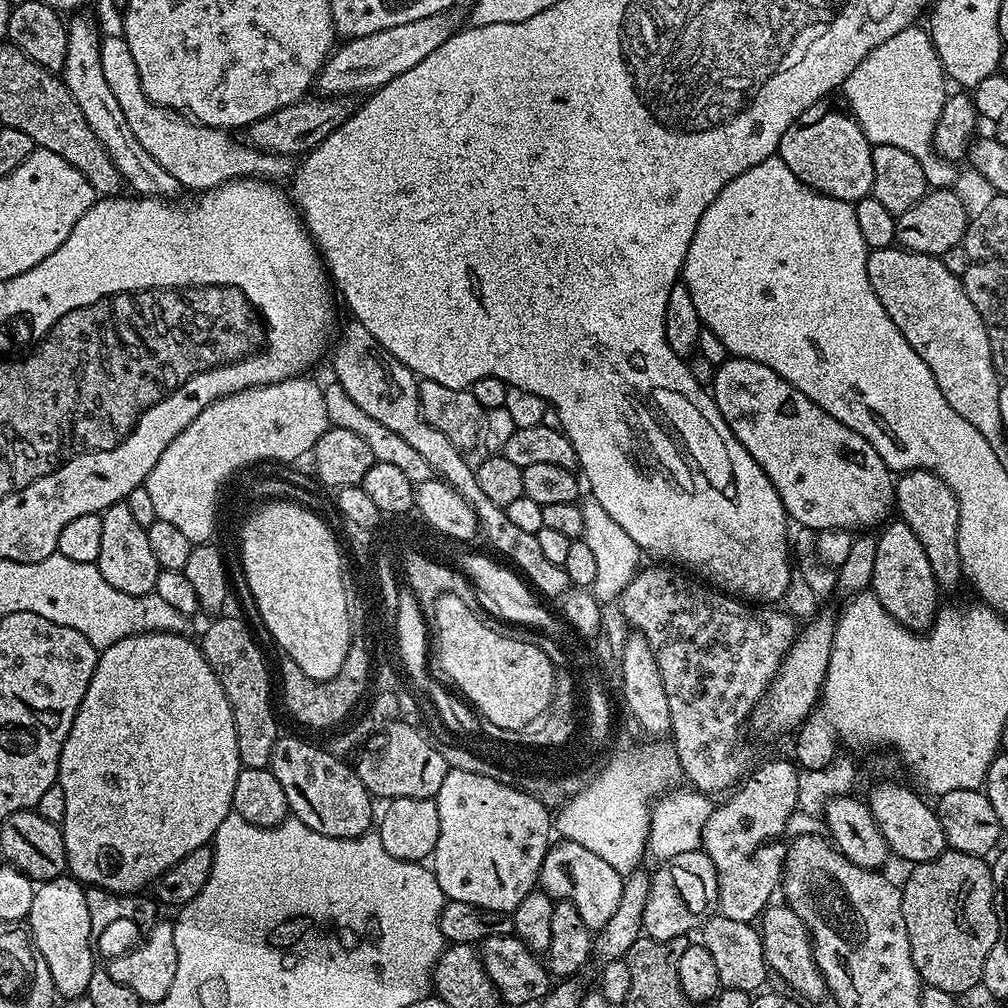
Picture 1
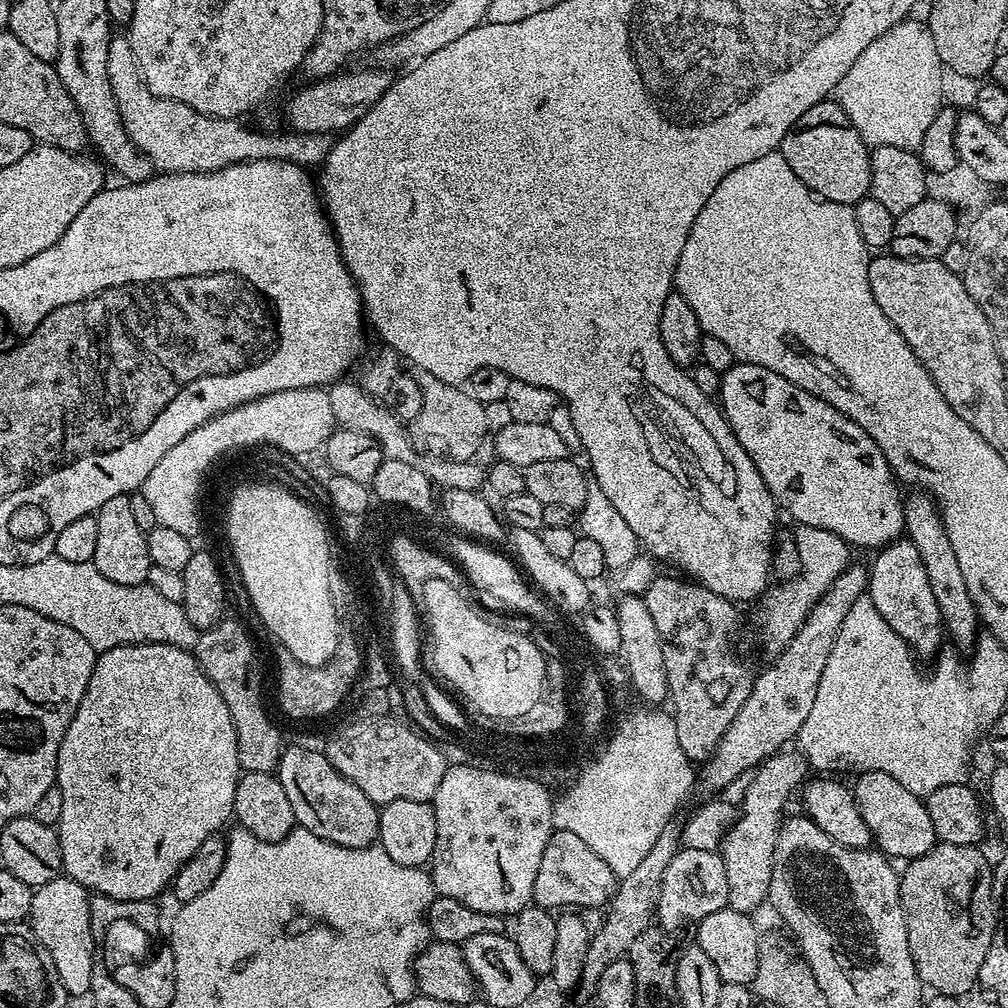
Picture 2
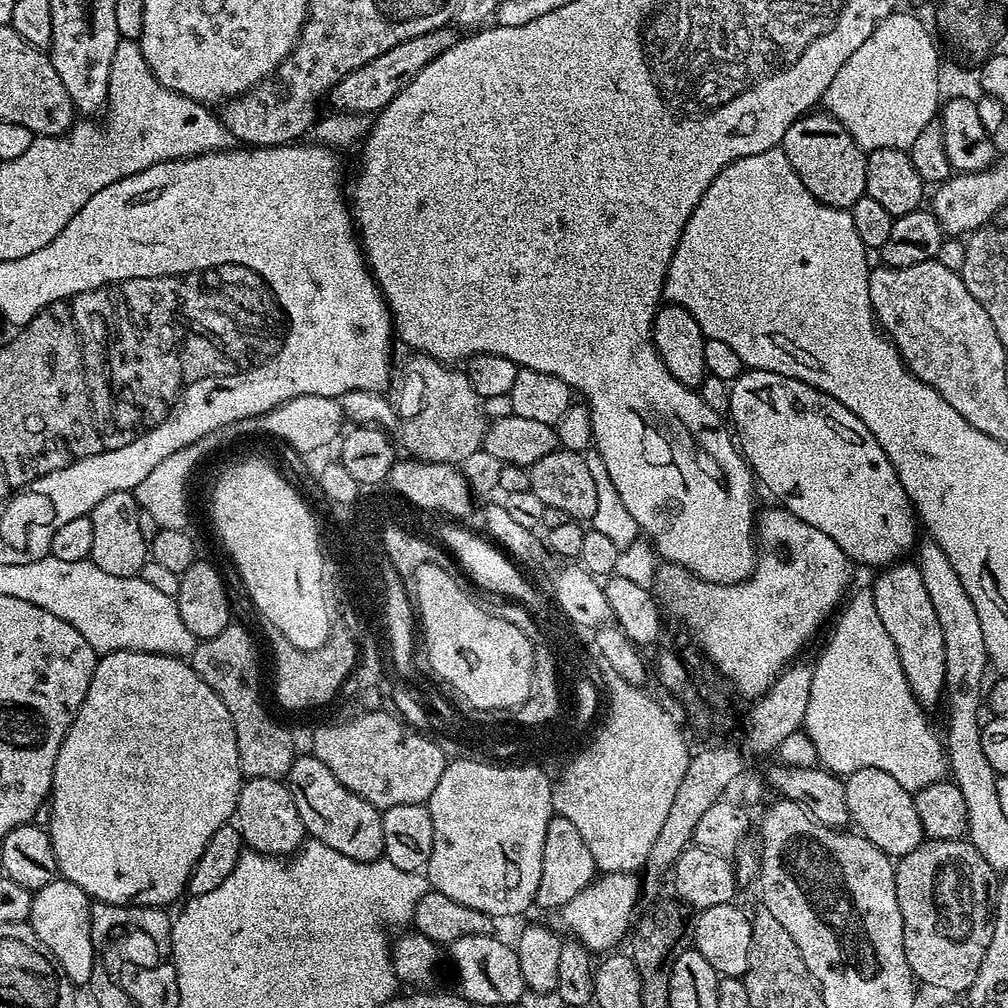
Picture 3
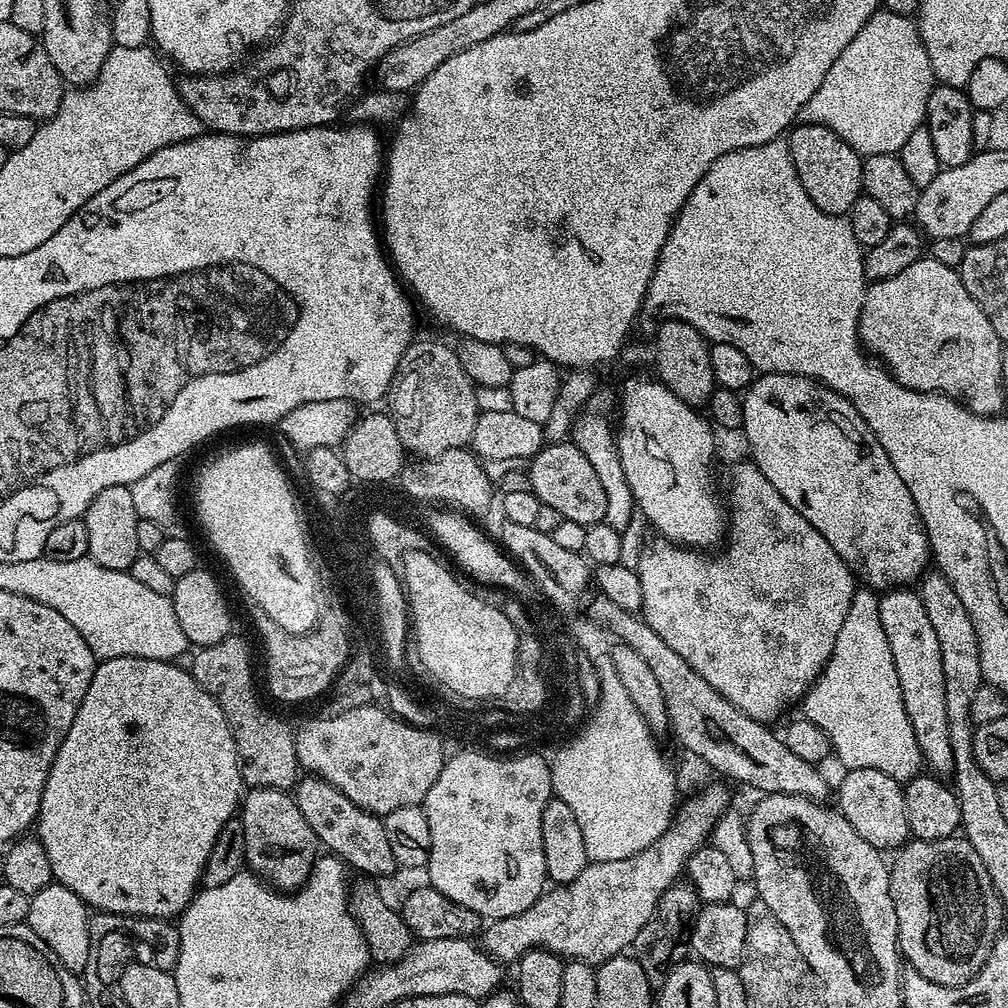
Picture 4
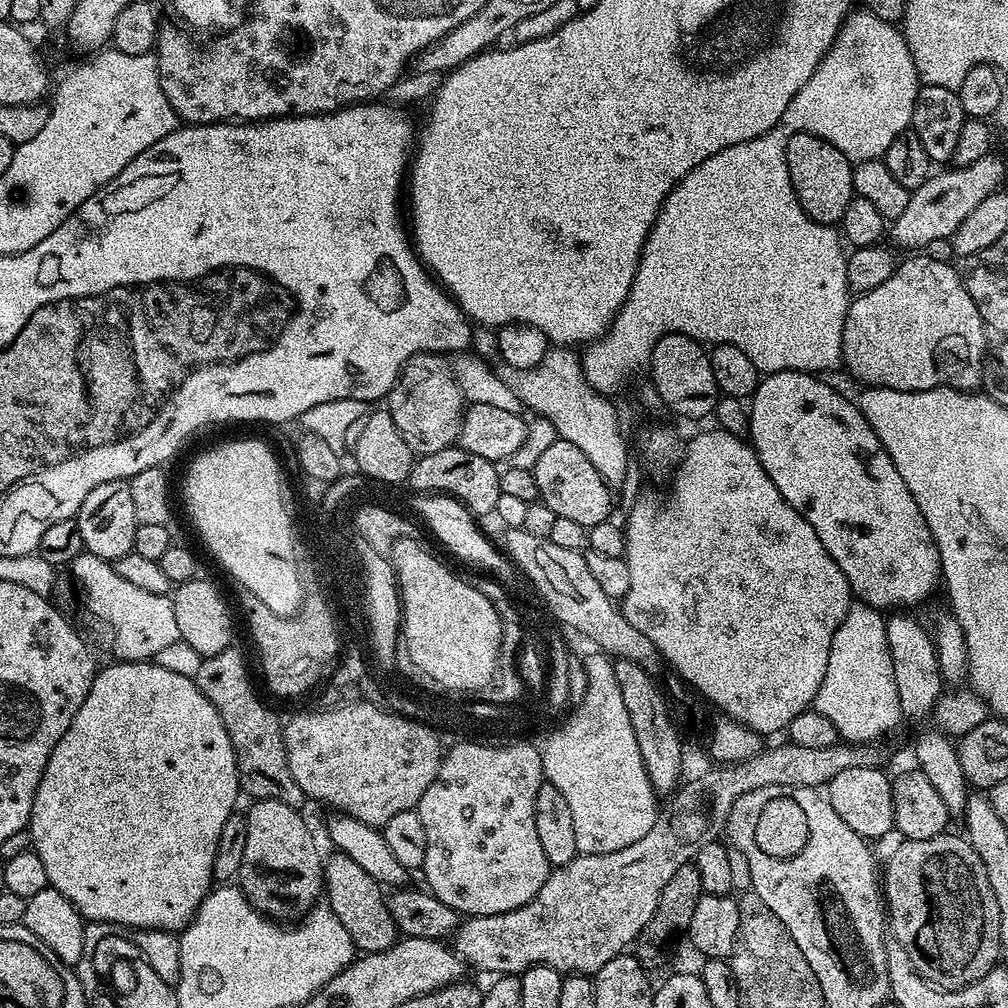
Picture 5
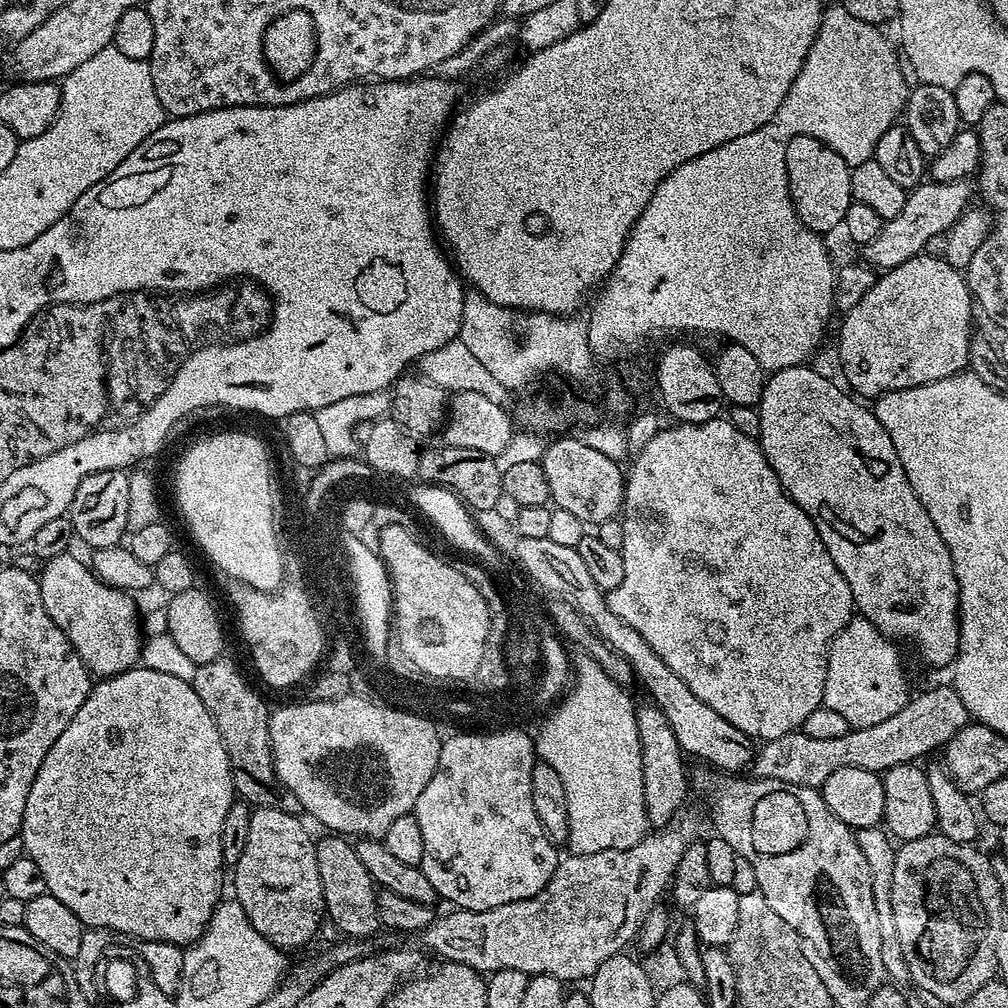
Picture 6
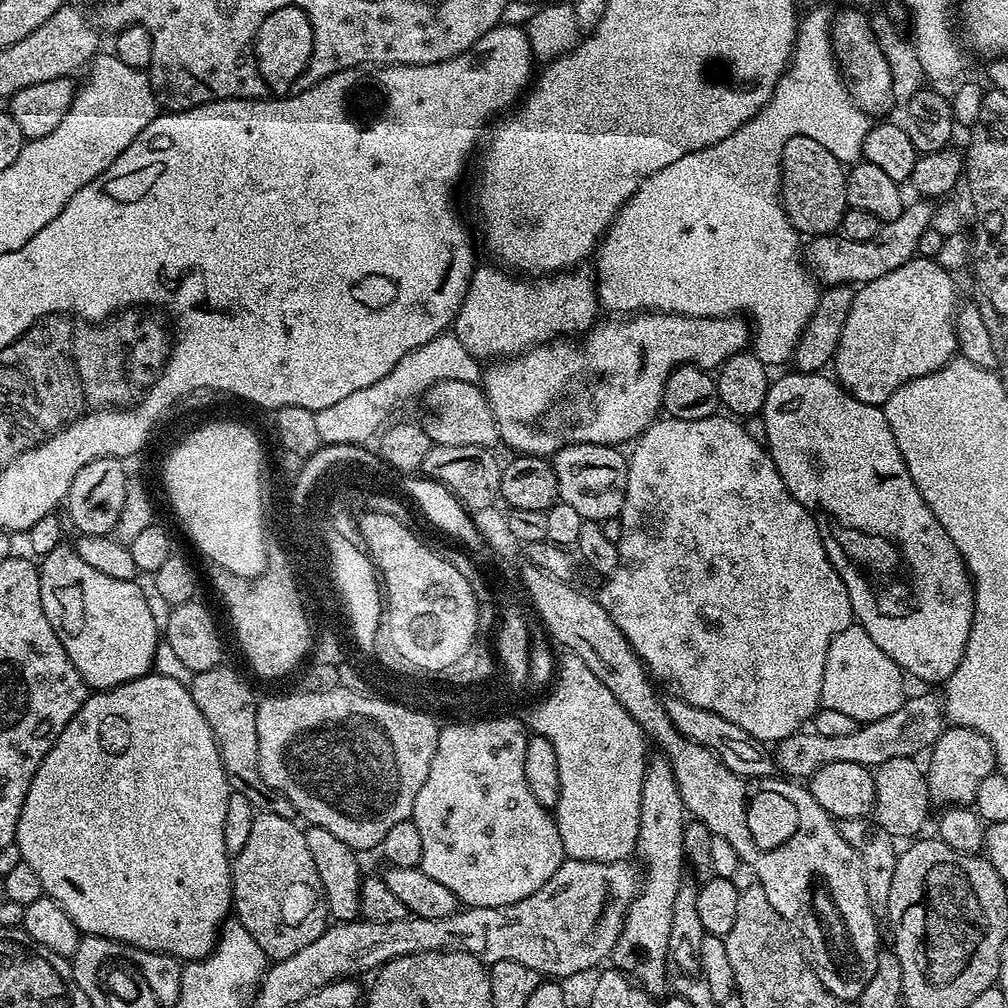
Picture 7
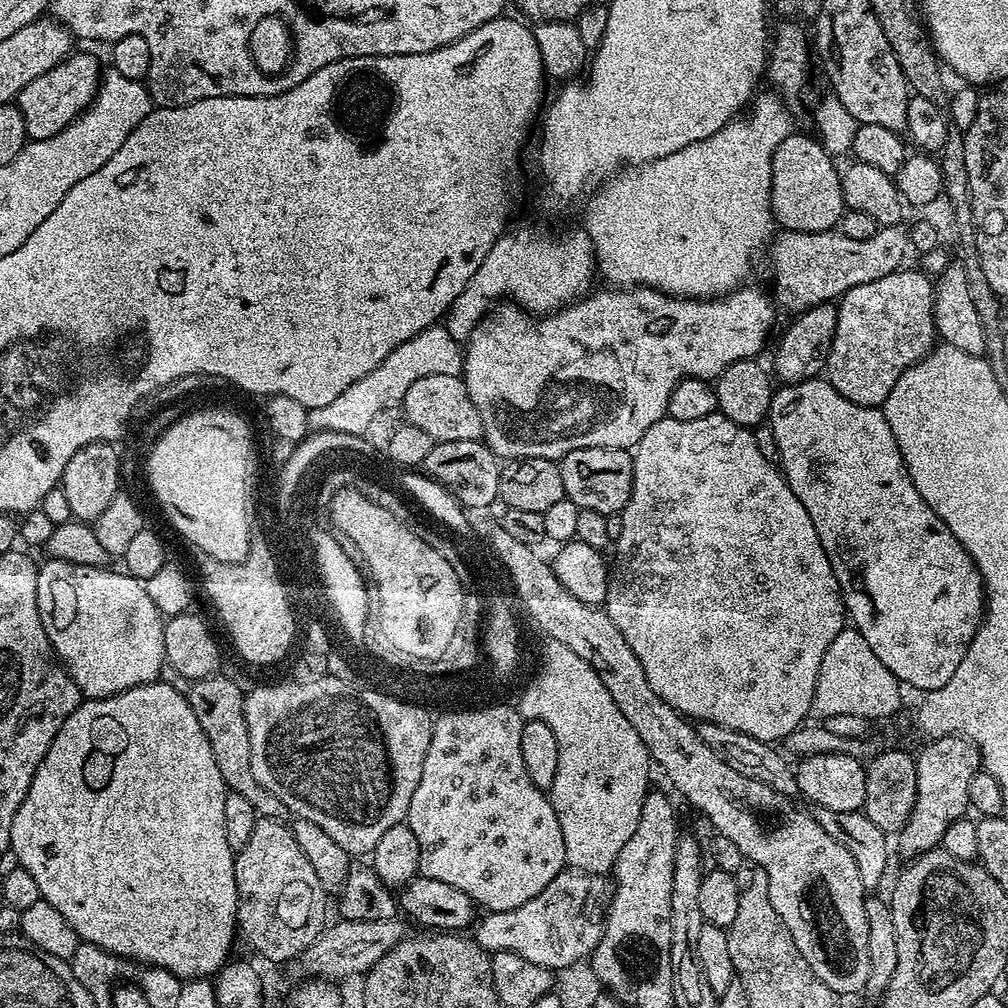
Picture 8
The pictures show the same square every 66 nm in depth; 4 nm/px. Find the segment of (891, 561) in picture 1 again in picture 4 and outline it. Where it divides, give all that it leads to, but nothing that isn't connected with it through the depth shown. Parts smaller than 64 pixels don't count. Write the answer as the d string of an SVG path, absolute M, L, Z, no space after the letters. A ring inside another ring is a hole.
M897 586L885 591L879 597L879 602L878 614L882 622L882 630L886 630L886 642L890 642L890 654L894 657L894 670L898 670L900 697L912 723L914 738L918 738L923 763L927 767L929 764L933 768L929 768L933 773L951 773L954 766L954 750L950 746L948 719L946 718L946 678L942 671L942 650L938 646L938 637L936 637L934 626L926 615L926 606L922 602L919 591L908 586Z

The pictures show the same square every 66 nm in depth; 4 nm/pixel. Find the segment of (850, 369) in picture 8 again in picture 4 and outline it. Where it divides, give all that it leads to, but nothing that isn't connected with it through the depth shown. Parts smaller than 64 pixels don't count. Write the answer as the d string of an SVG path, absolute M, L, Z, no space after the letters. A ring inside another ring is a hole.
M921 258L918 262L906 266L906 270L902 270L902 274L894 274L894 278L869 283L864 294L862 310L858 314L858 320L860 320L858 335L861 345L877 361L882 362L883 367L888 369L892 378L902 386L906 386L915 392L935 392L941 396L951 396L953 400L959 400L963 408L969 408L979 416L995 417L997 414L1003 413L1000 411L1004 408L1004 384L1006 384L1006 378L1002 374L1002 354L1005 349L1002 347L1002 341L998 338L998 334L994 334L994 326L990 326L990 318L986 318L980 303L974 298L970 298L970 290L966 290L957 269L942 266L942 262L931 258Z

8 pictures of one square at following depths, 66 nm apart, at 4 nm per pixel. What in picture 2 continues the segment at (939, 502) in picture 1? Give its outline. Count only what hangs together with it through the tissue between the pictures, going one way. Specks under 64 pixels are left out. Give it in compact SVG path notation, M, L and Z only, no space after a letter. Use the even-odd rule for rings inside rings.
M923 490L913 492L916 492L913 496L910 494L904 496L906 539L916 547L922 558L922 566L926 566L926 579L929 580L930 590L934 593L934 602L938 602L938 610L942 614L947 639L953 640L960 648L971 649L982 628L980 615L976 613L976 607L970 598L970 590L966 590L966 581L962 578L958 558L954 555L954 546L946 535L944 519L940 516L936 501Z

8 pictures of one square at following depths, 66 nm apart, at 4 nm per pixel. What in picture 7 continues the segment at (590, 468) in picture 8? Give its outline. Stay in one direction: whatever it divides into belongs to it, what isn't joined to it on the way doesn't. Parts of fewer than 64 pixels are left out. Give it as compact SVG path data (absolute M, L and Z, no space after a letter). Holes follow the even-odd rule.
M571 444L551 457L558 478L559 503L578 510L585 520L603 522L619 517L626 498L628 456L611 444Z

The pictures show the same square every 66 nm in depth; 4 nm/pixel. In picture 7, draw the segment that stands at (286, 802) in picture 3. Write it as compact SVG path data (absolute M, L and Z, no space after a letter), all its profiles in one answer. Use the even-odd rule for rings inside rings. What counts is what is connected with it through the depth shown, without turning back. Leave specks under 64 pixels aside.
M257 811L246 846L231 861L235 919L250 930L250 938L272 962L310 946L330 923L322 878L318 878L310 846L306 846L305 829L298 825L279 814Z

